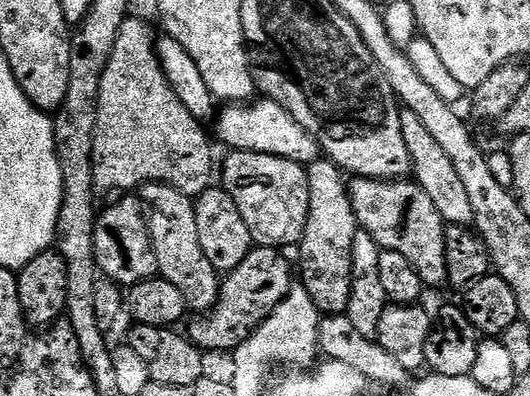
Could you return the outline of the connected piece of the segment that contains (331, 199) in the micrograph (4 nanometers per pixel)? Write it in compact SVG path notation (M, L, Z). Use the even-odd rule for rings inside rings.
M320 159L312 161L306 170L309 179L309 219L297 246L297 269L303 272L302 289L309 291L309 299L313 299L320 314L337 317L346 314L349 307L353 239L360 232L359 222L351 206L348 182L343 182L344 174L339 166L329 159Z

